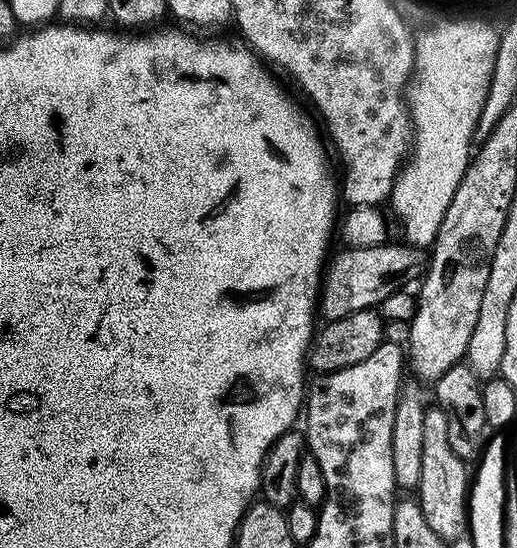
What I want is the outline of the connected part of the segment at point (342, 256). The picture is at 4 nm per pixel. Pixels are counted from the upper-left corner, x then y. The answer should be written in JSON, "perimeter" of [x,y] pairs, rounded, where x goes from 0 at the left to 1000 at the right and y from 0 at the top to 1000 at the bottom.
{"perimeter":[[[787,443],[758,445],[691,454],[665,451],[650,471],[644,467],[632,478],[615,544],[615,571],[627,586],[662,582],[669,575],[685,575],[685,568],[731,560],[776,526],[774,505],[797,505],[805,496],[814,496],[824,469],[822,464],[812,464],[818,460],[810,453]]]}

